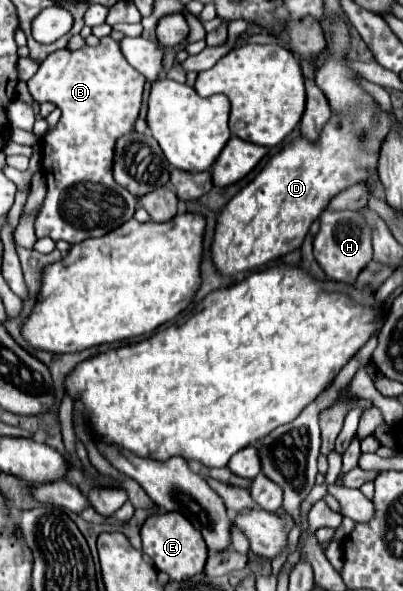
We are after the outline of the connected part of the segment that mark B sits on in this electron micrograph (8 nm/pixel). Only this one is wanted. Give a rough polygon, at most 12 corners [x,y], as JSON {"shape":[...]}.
{"shape":[[120,43],[54,51],[28,81],[62,111],[40,139],[38,239],[132,219],[112,177],[144,81]]}

